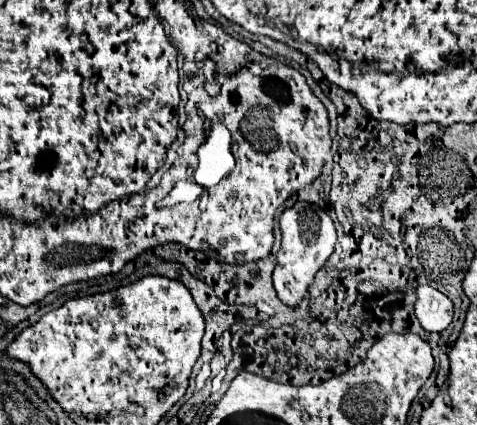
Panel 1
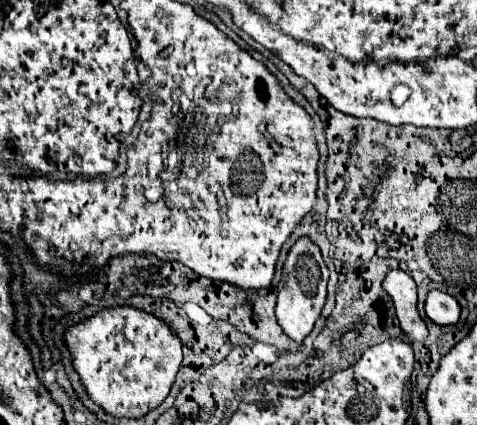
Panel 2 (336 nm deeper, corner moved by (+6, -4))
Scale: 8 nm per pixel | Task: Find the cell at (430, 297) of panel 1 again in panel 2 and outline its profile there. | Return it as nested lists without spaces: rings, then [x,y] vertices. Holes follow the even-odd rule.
[[[430,290],[424,304],[426,316],[438,324],[438,326],[450,326],[456,324],[460,318],[460,304],[446,292]]]

